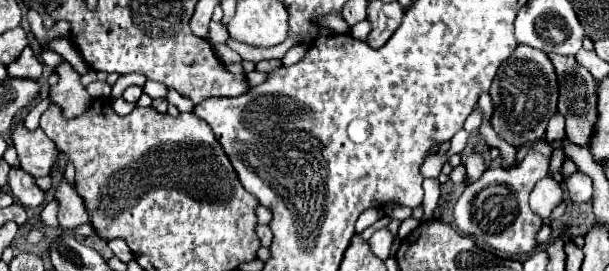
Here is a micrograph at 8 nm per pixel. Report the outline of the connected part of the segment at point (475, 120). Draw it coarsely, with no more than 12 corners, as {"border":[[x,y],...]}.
{"border":[[476,105],[471,115],[465,120],[463,128],[472,133],[479,130],[482,112]]}

